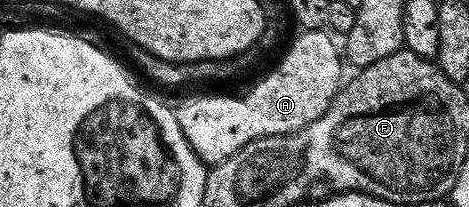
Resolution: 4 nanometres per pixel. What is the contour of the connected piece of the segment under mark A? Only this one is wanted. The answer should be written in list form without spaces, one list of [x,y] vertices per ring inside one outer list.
[[[303,31],[286,57],[247,96],[198,96],[177,105],[180,130],[207,166],[228,162],[254,140],[287,136],[316,122],[332,106],[343,87],[344,56],[329,31]]]

